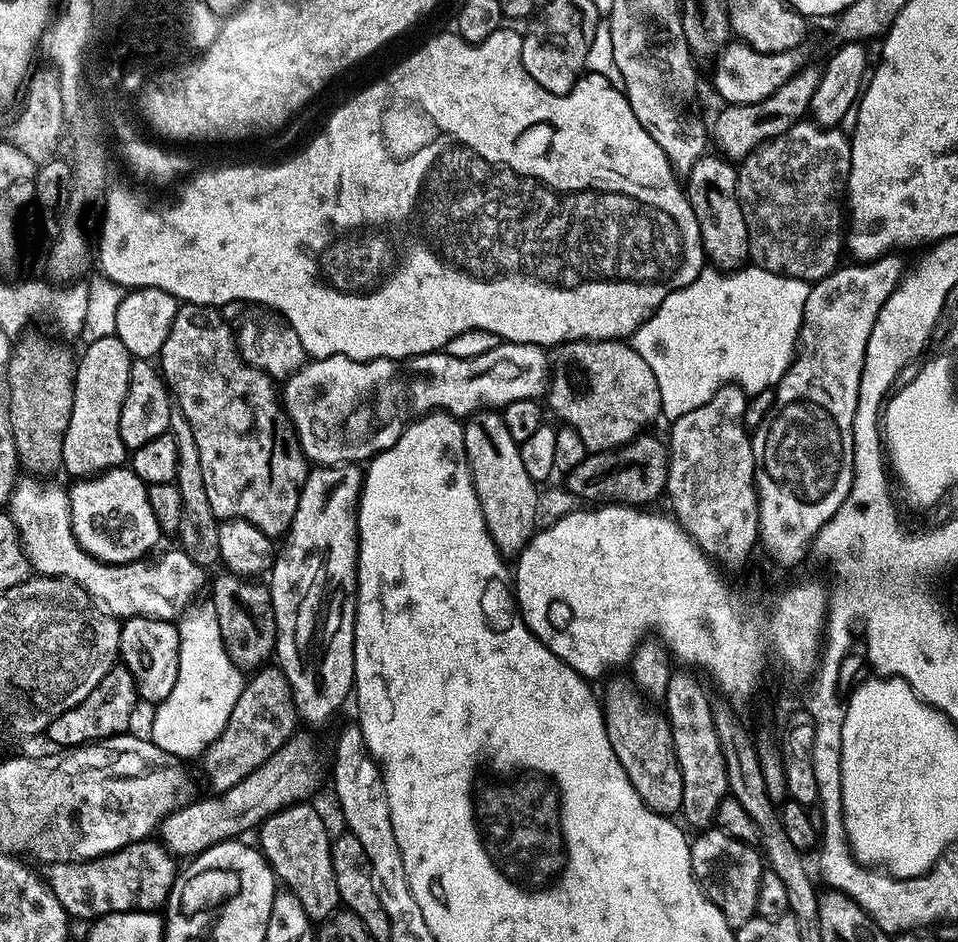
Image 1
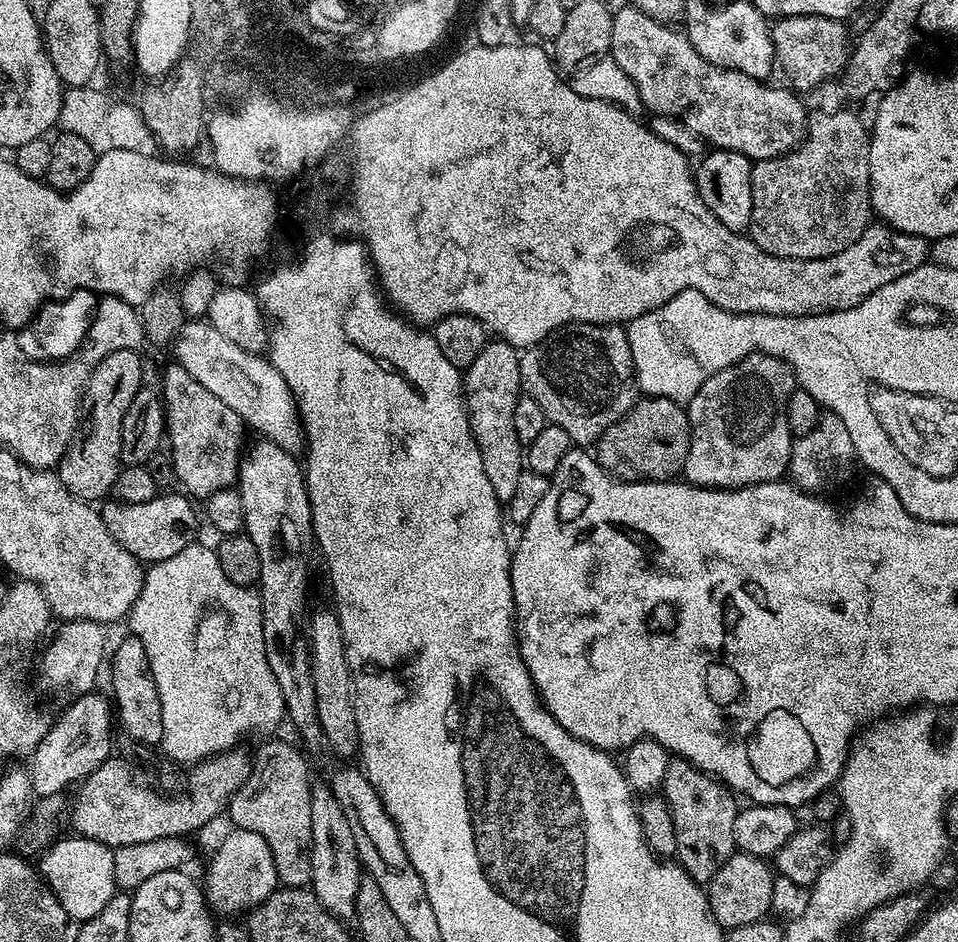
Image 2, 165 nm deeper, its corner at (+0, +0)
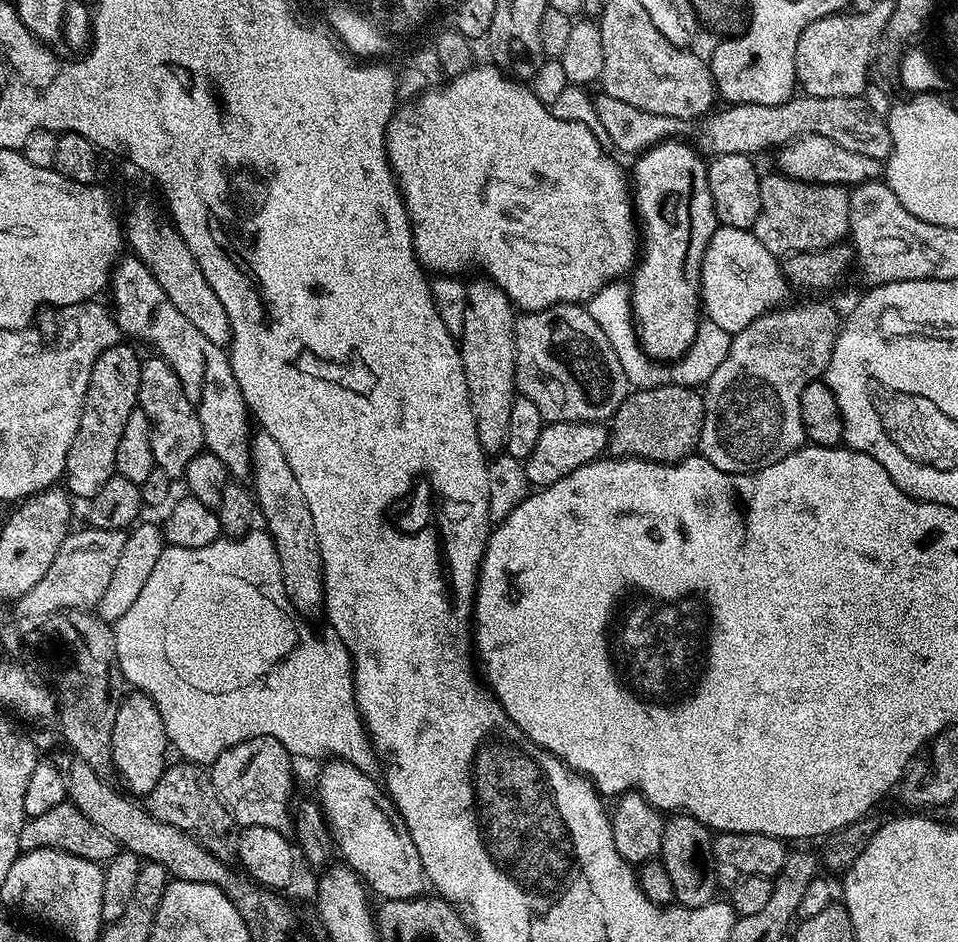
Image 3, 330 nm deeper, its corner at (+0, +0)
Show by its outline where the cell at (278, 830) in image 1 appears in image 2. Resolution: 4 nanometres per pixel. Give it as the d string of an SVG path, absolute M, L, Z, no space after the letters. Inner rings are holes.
M268 740L252 756L252 773L232 795L226 816L242 830L257 832L266 838L274 858L276 879L286 888L303 888L312 883L312 835L310 802L313 781L308 781L308 764L292 744Z

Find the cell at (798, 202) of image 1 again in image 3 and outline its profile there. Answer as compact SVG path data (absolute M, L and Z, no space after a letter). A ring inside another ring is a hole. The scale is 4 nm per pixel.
M781 173L760 179L762 204L752 229L758 242L778 258L824 250L841 243L849 235L849 189L842 184L807 184Z

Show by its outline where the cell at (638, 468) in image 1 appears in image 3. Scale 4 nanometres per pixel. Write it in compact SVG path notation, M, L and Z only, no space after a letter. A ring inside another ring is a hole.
M659 384L656 388L629 391L618 406L608 428L607 451L616 458L653 460L676 464L697 451L704 417L704 398L697 389L681 384Z

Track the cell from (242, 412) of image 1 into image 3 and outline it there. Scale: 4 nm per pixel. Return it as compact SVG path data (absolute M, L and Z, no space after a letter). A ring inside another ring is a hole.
M149 355L140 365L140 381L138 382L138 406L150 418L152 427L152 449L156 459L156 467L166 470L173 478L183 477L195 456L205 451L202 422L198 422L198 414L186 396L186 390L180 385L178 374L162 357Z

